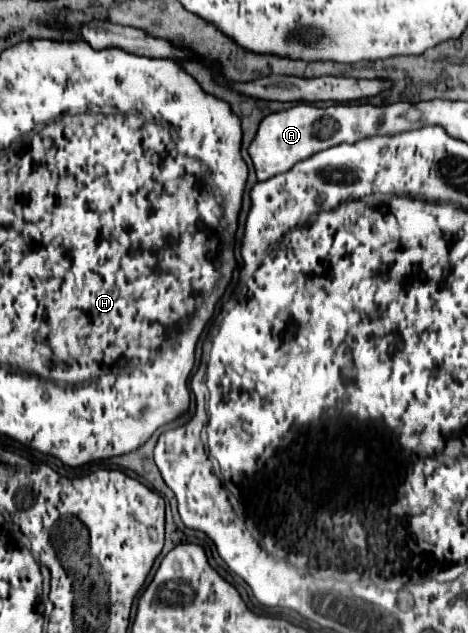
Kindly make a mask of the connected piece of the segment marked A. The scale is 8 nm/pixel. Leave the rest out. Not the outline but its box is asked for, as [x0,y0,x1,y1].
[247,102,417,182]

